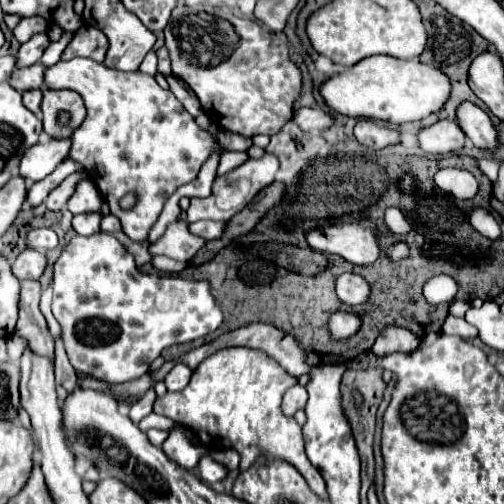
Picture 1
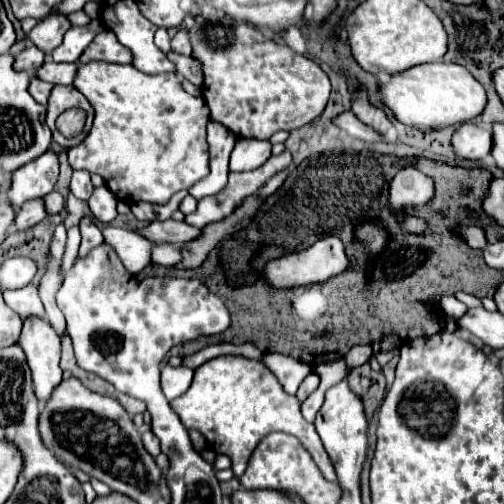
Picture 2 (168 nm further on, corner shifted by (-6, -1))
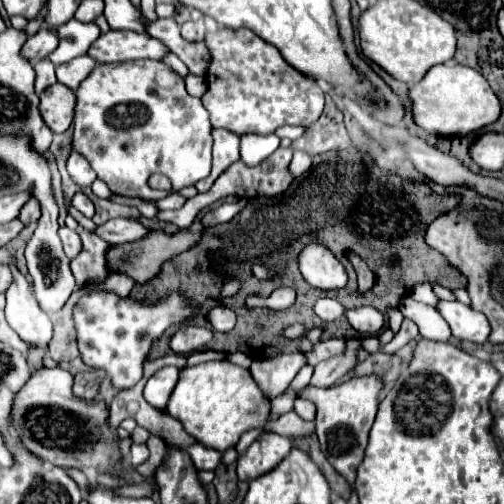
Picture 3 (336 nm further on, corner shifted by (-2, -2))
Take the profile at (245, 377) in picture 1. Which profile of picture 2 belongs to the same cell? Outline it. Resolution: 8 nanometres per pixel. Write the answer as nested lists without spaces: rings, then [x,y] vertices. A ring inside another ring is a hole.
[[[223,355],[203,363],[195,369],[195,377],[187,393],[171,401],[171,409],[187,429],[201,431],[215,453],[223,453],[233,461],[237,477],[243,475],[259,441],[269,433],[283,431],[301,441],[327,481],[335,481],[331,459],[325,453],[315,427],[303,419],[299,405],[301,403],[293,395],[285,393],[275,373],[265,363],[243,355]]]

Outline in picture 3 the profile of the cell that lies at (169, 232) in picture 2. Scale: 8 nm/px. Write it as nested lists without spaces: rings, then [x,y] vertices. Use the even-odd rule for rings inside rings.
[[[115,218],[109,220],[101,226],[97,226],[93,230],[99,238],[103,238],[107,244],[125,244],[125,242],[135,242],[141,240],[143,236],[147,236],[147,228],[135,220],[127,220],[127,218]]]

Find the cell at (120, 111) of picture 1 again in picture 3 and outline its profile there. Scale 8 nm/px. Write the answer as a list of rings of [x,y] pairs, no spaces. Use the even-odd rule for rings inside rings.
[[[125,60],[119,64],[99,64],[75,92],[75,136],[73,148],[83,154],[97,178],[117,196],[139,196],[159,200],[169,196],[169,190],[153,190],[147,180],[153,172],[161,172],[171,180],[173,190],[181,190],[205,178],[211,172],[211,122],[201,100],[189,96],[185,82],[161,60]]]

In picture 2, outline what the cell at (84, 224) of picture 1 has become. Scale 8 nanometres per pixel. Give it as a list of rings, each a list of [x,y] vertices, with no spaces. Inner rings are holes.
[[[97,187],[89,199],[89,209],[91,209],[91,215],[95,221],[99,223],[111,223],[115,217],[117,217],[117,211],[115,211],[115,205],[117,205],[117,199],[115,195],[105,187]]]

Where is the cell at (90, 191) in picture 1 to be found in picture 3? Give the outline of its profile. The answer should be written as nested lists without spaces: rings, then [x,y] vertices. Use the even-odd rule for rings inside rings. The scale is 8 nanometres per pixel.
[[[71,152],[69,160],[67,160],[67,172],[73,178],[73,182],[79,188],[87,188],[93,184],[93,180],[97,178],[95,172],[91,170],[91,166],[87,164],[85,156],[79,156],[79,152]]]

